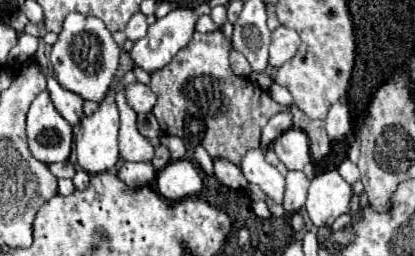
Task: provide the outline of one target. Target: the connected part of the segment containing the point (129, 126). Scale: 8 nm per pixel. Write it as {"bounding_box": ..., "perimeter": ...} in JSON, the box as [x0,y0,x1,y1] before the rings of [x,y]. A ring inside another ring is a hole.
{"bounding_box":[114,89,154,161],"perimeter":[[[118,89],[114,97],[120,113],[120,157],[124,161],[152,161],[154,145],[136,129],[136,111],[126,103],[124,89]]]}

